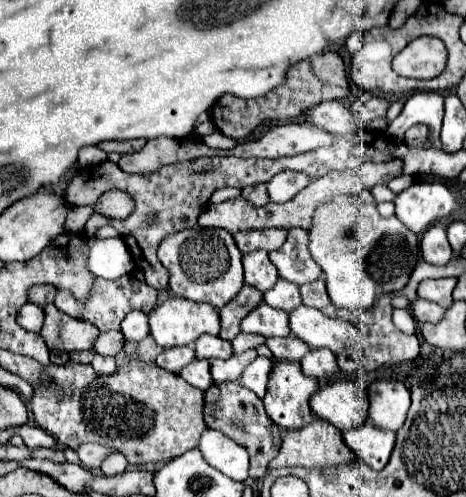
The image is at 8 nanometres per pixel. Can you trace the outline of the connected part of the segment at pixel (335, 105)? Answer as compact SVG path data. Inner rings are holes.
M337 100L317 104L313 110L309 110L303 116L303 120L329 134L345 134L345 132L351 132L353 128L357 128L357 122L353 126L351 112L343 106L343 102L337 102Z

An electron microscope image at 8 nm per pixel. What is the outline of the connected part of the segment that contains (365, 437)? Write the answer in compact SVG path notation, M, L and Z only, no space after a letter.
M369 418L351 430L343 430L345 444L357 454L359 460L373 470L381 470L389 462L389 454L395 444L395 432L377 428Z

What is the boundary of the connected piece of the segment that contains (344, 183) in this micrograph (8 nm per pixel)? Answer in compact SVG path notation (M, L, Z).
M395 158L393 162L385 162L385 164L365 162L357 170L329 172L323 178L311 180L311 184L307 188L303 188L297 196L293 196L293 200L289 200L285 204L269 202L261 208L253 208L243 198L233 198L233 200L225 200L225 202L219 202L219 204L211 204L201 212L199 226L203 226L203 228L225 228L231 234L237 232L237 230L255 230L255 228L285 228L285 230L291 230L291 228L299 226L299 228L309 230L313 212L319 204L323 204L325 200L331 200L337 194L359 194L361 190L369 190L379 182L379 178L383 178L387 174L395 174L395 176L401 174L401 168L403 168L403 162L399 158Z

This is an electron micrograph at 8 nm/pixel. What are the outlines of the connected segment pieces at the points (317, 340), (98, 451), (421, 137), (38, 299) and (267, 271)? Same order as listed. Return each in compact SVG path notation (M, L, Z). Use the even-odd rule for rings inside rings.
M299 306L289 312L289 328L311 348L329 348L335 354L361 340L361 334L351 322L329 318L321 310L309 306Z
M81 444L79 448L77 448L77 456L79 456L79 460L87 466L87 468L97 468L97 466L101 466L101 460L107 456L107 454L111 454L113 450L109 450L109 448L101 448L99 444Z
M415 124L405 132L405 144L415 146L415 148L429 148L429 128L425 124Z
M37 284L33 288L29 288L27 296L33 304L39 304L39 306L45 306L49 302L49 298L53 300L53 294L55 294L55 288L53 286L45 286L45 284Z
M265 250L247 252L243 256L243 266L245 266L245 282L261 292L269 290L279 278L277 268L271 264L269 254Z

